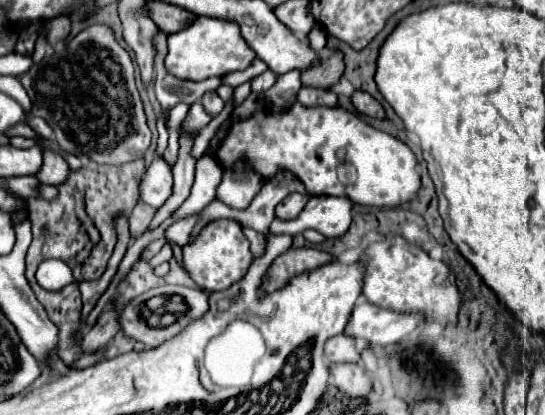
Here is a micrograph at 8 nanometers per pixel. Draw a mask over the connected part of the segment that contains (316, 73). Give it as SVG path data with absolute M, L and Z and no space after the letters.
M332 51L332 55L326 61L320 61L316 67L310 67L302 71L300 79L304 87L316 87L316 89L332 89L338 79L342 77L344 63L342 63L342 53Z

